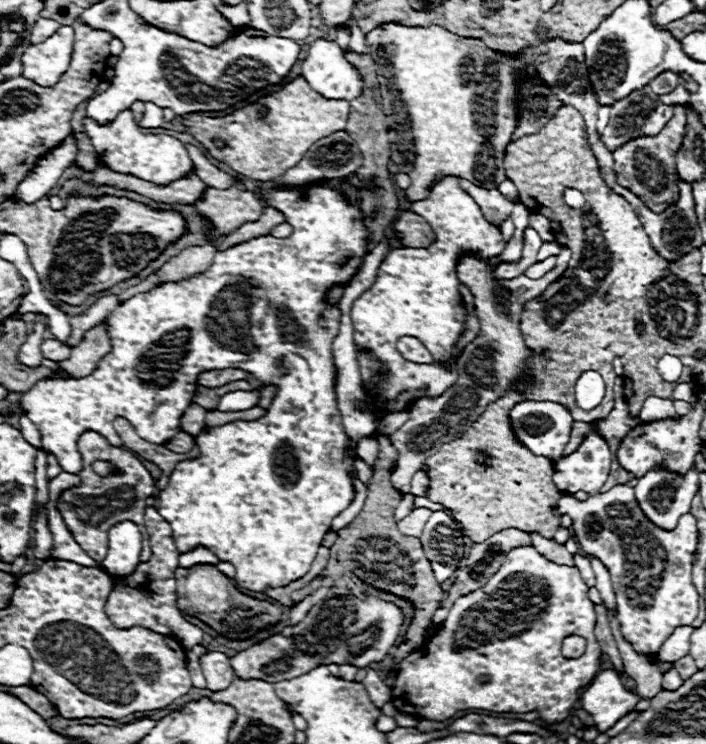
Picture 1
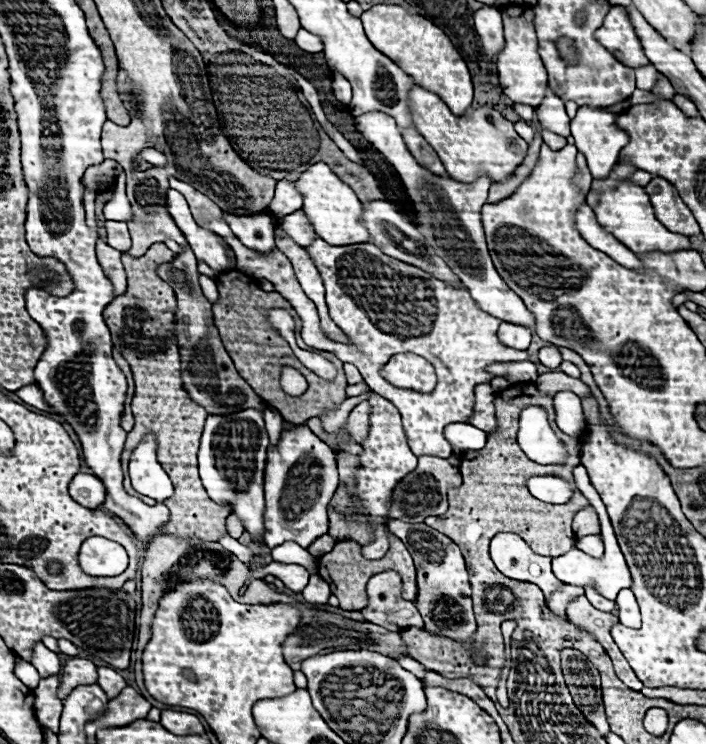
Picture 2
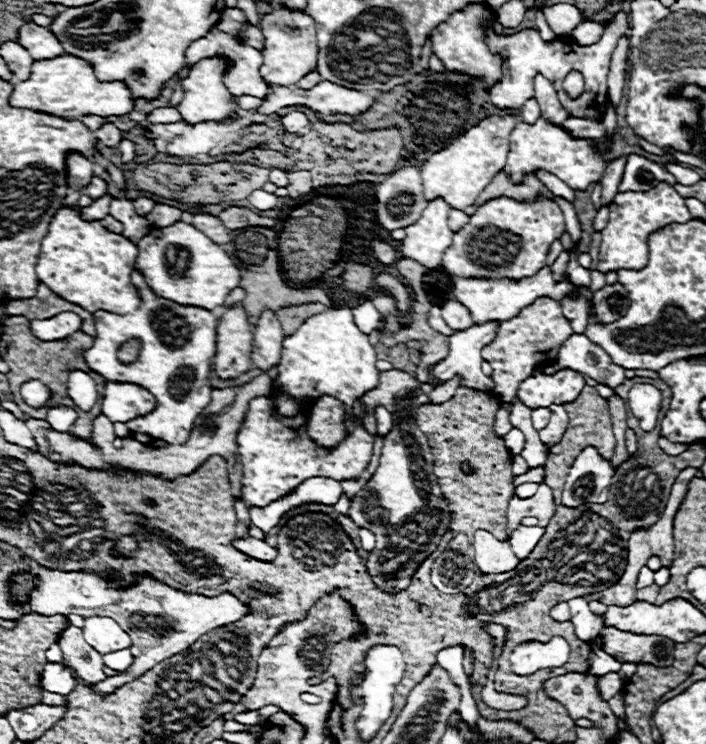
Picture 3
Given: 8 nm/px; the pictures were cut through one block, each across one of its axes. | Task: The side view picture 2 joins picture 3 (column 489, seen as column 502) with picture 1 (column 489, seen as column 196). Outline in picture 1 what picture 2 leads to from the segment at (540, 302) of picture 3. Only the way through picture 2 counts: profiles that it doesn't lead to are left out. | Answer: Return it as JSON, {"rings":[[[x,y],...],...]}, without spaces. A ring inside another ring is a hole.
{"rings":[[[460,180],[460,188],[476,200],[484,218],[488,218],[488,222],[492,222],[494,226],[500,226],[504,220],[510,218],[514,204],[508,202],[498,190],[484,190],[480,186],[470,184],[468,180]]]}

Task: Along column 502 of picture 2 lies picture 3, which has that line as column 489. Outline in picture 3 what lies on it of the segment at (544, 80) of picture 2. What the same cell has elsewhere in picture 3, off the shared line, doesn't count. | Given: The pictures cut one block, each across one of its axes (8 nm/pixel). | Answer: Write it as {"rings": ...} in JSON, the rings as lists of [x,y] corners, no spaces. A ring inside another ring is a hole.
{"rings":[[[468,4],[462,10],[452,12],[448,20],[432,32],[432,52],[442,60],[448,72],[484,78],[486,86],[492,88],[502,78],[502,56],[492,54],[484,40],[482,22],[488,18],[492,18],[492,10],[486,4]]]}

